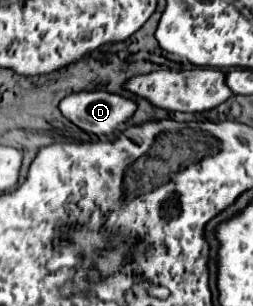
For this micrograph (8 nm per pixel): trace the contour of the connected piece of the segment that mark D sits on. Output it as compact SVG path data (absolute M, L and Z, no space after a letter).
M106 90L70 94L60 102L62 114L84 132L116 134L136 112L136 100Z

